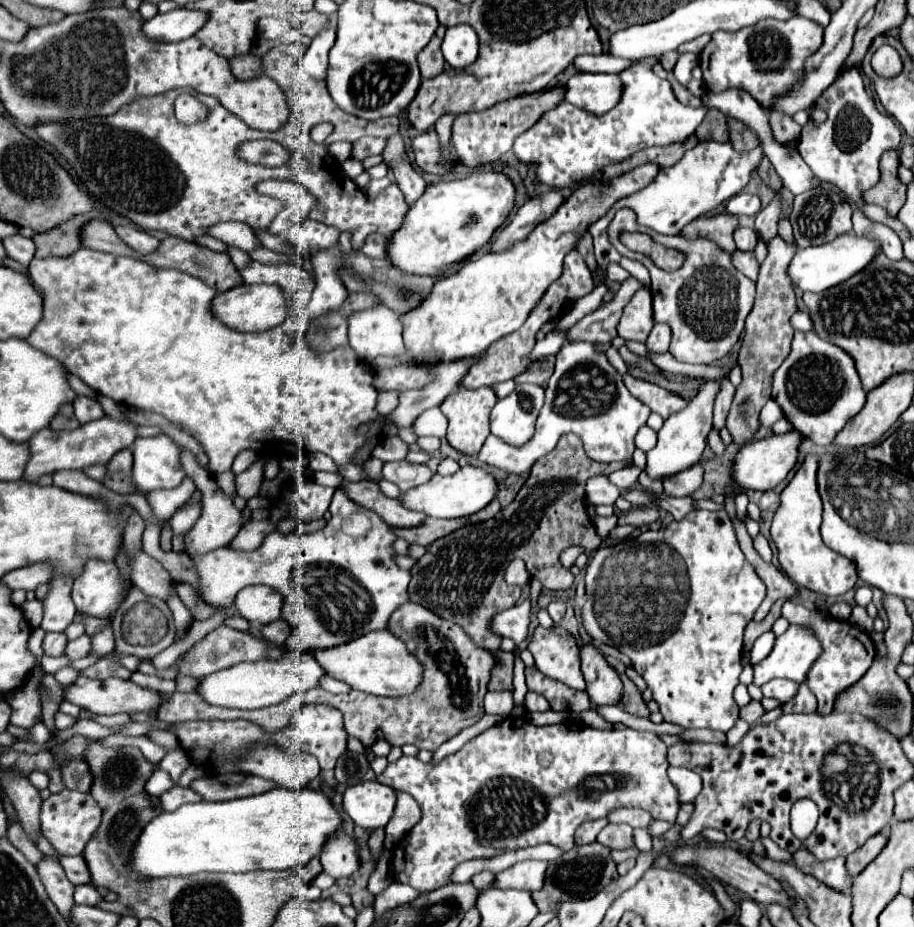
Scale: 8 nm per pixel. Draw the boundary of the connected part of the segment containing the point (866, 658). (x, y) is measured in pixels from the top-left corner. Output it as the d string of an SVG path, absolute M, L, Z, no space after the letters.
M791 599L785 601L781 615L791 623L791 625L805 625L813 631L813 635L819 639L823 653L819 655L819 659L813 663L813 667L807 673L807 687L811 689L811 693L817 697L819 707L817 713L827 715L833 711L835 707L835 699L839 693L847 691L851 685L855 685L873 665L875 659L875 643L871 639L869 633L857 629L855 625L851 625L849 621L839 621L833 619L831 613L827 611L819 611L819 609L807 609L799 603L793 603Z

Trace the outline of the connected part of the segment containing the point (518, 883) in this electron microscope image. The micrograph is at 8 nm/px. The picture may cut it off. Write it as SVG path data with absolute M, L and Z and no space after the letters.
M521 861L513 867L495 875L489 883L493 889L523 889L523 891L537 891L541 889L541 879L545 879L547 861Z

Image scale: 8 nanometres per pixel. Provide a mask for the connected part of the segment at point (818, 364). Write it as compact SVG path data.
M795 331L791 353L773 375L773 399L781 405L797 433L827 447L835 441L845 423L863 409L865 391L853 359L843 349L823 341L813 331Z

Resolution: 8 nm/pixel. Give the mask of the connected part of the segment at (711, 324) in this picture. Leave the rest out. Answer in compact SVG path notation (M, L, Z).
M623 207L615 213L615 219L611 221L607 235L613 247L631 259L637 259L645 263L645 267L651 273L651 293L653 293L653 313L657 321L663 321L671 327L673 339L669 345L669 353L683 363L713 363L721 357L725 357L733 345L739 341L745 317L753 309L755 299L755 283L739 273L733 263L731 255L721 251L715 243L707 239L695 239L685 241L679 235L661 235L653 233L651 239L655 243L661 243L665 247L671 247L685 255L683 265L677 271L663 271L659 269L645 253L637 253L627 249L619 243L621 231L641 231L647 233L649 227L643 227L637 223L635 213L629 207Z

